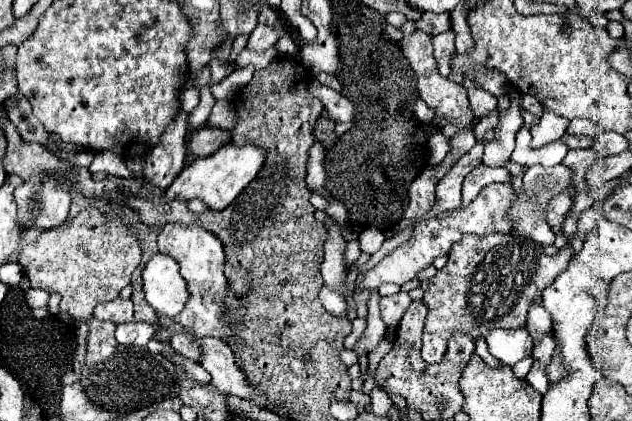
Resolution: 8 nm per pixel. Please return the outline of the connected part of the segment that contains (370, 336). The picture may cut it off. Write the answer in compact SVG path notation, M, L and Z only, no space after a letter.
M371 291L369 301L367 301L367 309L369 309L367 329L365 329L365 337L363 337L363 339L357 343L357 347L355 347L357 355L373 351L373 349L379 345L379 341L385 337L387 327L385 327L385 323L381 321L381 315L379 315L379 299L381 299L381 295L379 295L377 291Z

